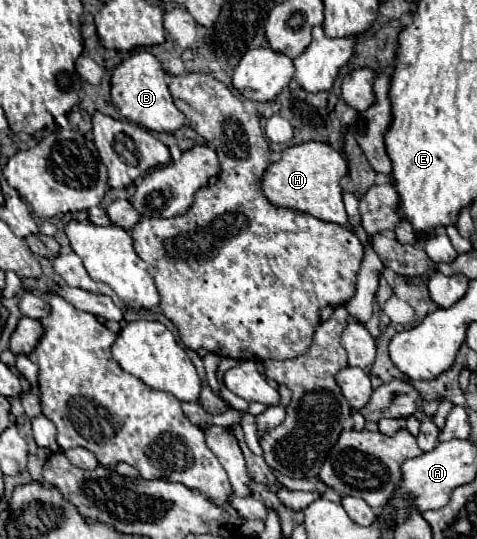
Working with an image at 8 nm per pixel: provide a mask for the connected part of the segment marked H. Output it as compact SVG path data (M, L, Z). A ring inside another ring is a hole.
M304 142L304 144L296 144L296 146L290 146L282 152L282 158L274 164L268 166L264 178L262 178L262 190L264 190L264 196L276 204L276 206L284 206L284 208L296 208L300 212L308 212L320 220L326 220L326 222L336 222L336 224L342 224L346 228L350 228L348 224L348 214L344 210L344 204L342 204L342 186L340 186L340 180L346 178L350 174L350 162L348 162L348 156L340 150L336 150L334 146L328 146L328 142Z

